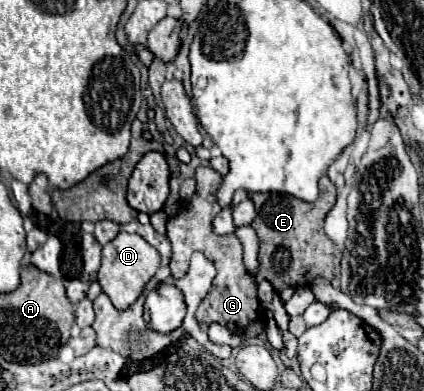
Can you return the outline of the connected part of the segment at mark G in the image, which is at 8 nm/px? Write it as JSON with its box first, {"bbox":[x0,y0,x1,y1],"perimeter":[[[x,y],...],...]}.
{"bbox":[167,166,259,334],"perimeter":[[[203,166],[197,168],[197,182],[203,190],[195,192],[195,196],[187,202],[181,204],[179,212],[169,218],[167,222],[167,238],[173,246],[173,254],[171,254],[171,276],[173,278],[181,278],[185,276],[185,272],[189,270],[189,258],[193,252],[203,252],[205,258],[209,258],[215,268],[217,268],[217,278],[213,284],[211,294],[207,296],[207,300],[201,304],[201,314],[197,314],[199,322],[205,324],[213,324],[219,322],[221,326],[227,326],[231,332],[241,334],[245,330],[245,326],[249,322],[253,322],[259,316],[259,300],[257,300],[257,284],[255,280],[247,274],[245,266],[243,266],[243,246],[239,242],[239,238],[235,234],[225,234],[225,236],[217,236],[213,234],[211,222],[215,218],[215,214],[219,214],[219,204],[213,196],[213,190],[221,184],[223,176],[217,174],[213,168]]]}

